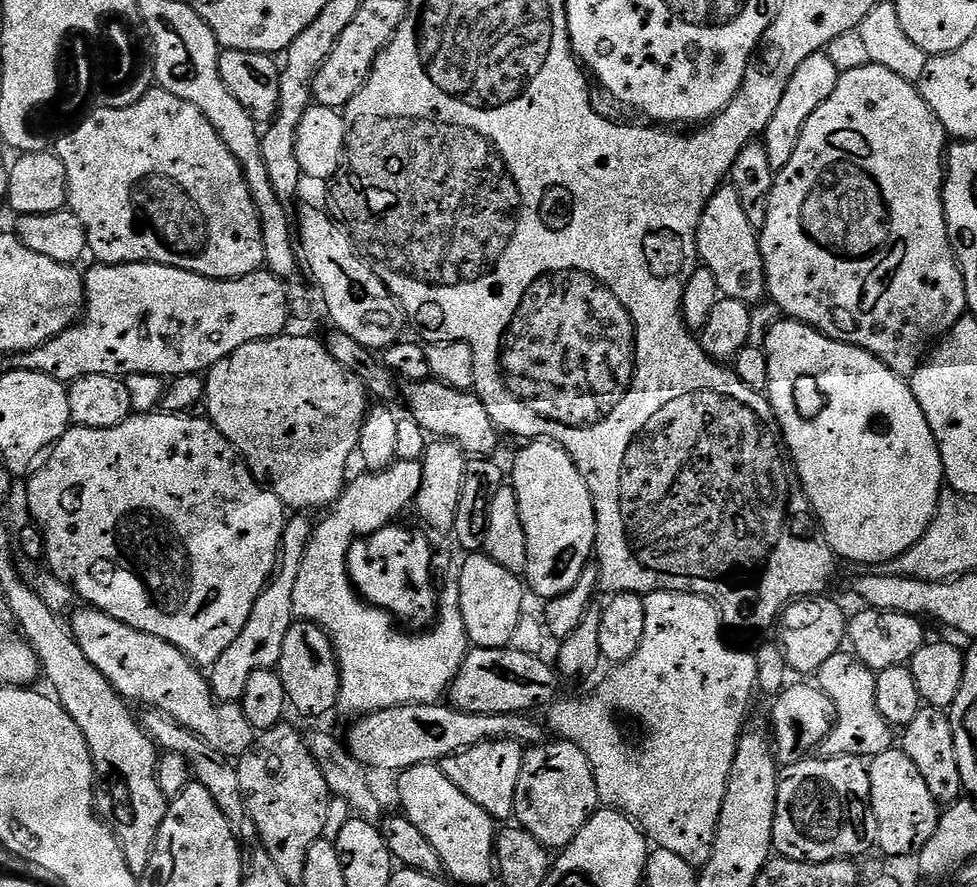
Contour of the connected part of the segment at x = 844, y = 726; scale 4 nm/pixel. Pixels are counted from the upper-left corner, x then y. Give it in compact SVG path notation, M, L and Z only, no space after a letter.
M838 651L834 658L826 658L826 662L822 662L818 673L818 687L831 698L836 707L836 724L818 749L821 757L871 758L893 747L893 725L888 724L882 714L878 714L878 702L874 698L876 673L857 660L851 651Z

